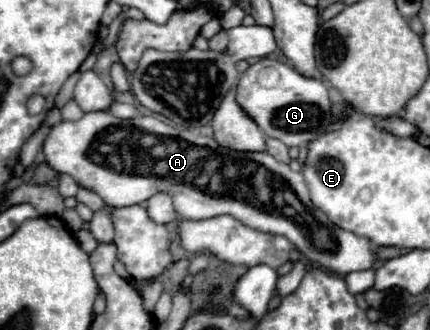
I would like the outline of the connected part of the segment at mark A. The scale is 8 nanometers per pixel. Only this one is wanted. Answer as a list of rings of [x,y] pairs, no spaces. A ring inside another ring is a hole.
[[[91,111],[77,121],[53,125],[43,153],[55,171],[71,175],[79,187],[97,193],[111,207],[131,207],[155,193],[169,193],[183,219],[231,215],[251,229],[287,237],[309,261],[339,275],[373,269],[377,261],[373,243],[331,223],[311,203],[303,173],[275,161],[267,151],[231,151],[217,145],[213,137],[203,137],[193,129],[175,129],[159,117],[137,115],[123,121],[109,111]],[[277,189],[281,189],[279,201]]]

